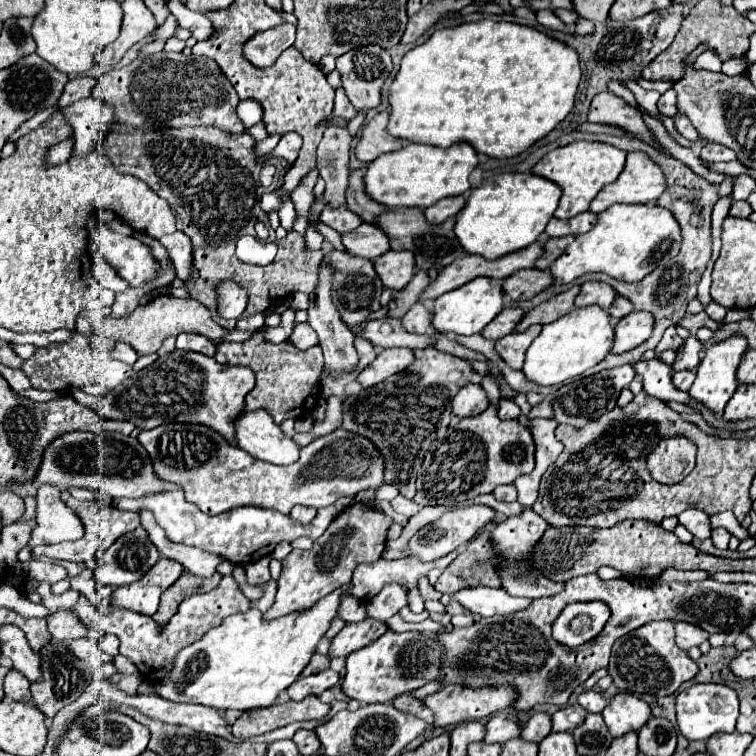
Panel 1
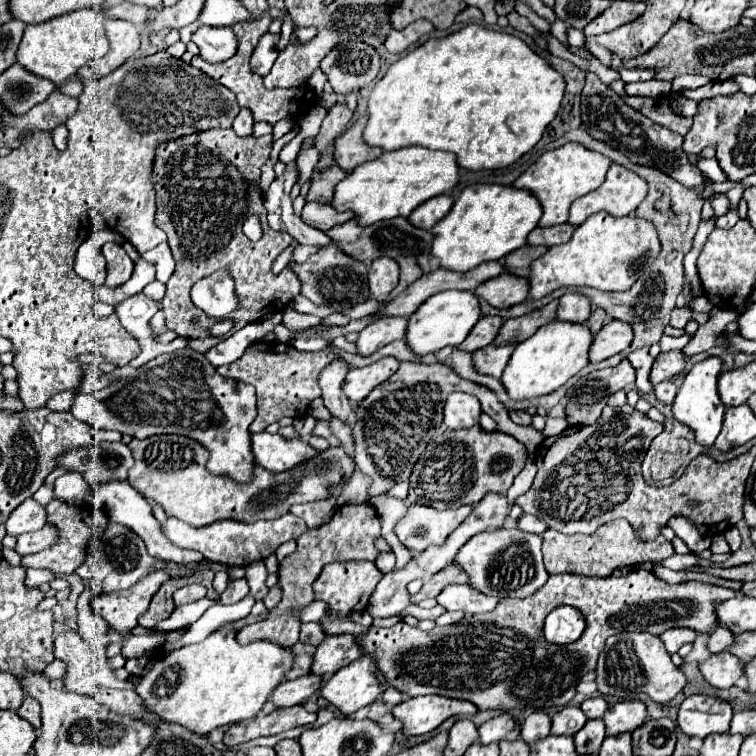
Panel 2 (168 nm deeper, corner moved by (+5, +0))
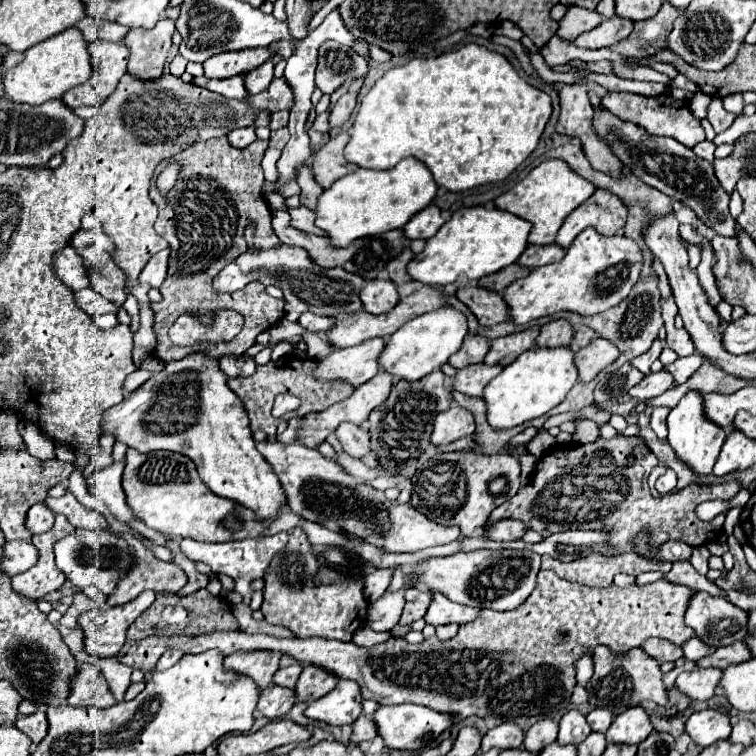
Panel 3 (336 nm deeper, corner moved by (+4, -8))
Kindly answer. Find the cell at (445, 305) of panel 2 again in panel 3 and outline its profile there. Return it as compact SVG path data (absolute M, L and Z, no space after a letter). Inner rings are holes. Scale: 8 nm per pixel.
M444 305L440 309L434 309L432 313L414 317L406 325L402 325L396 333L392 333L386 341L386 349L380 355L380 365L384 371L406 379L406 381L416 381L422 379L424 375L440 369L450 355L454 355L460 347L462 341L468 333L468 319L462 311Z

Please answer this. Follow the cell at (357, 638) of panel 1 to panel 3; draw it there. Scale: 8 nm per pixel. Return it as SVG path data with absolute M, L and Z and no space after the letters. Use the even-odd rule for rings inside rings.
M306 665L298 685L296 685L296 693L298 693L298 701L306 701L310 703L312 699L320 699L322 695L330 693L338 683L338 677L334 673L330 673L324 667L316 667L316 665Z

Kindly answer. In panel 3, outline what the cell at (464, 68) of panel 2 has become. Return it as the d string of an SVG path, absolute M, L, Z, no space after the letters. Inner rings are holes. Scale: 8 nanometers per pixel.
M466 43L438 57L412 59L378 79L360 103L358 117L350 129L346 159L368 169L392 169L400 159L416 157L426 163L440 187L464 191L504 181L536 149L550 115L550 95L528 85L504 55L478 43Z

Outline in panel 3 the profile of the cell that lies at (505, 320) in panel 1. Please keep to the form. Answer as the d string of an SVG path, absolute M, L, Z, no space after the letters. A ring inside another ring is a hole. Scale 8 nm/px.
M466 335L466 341L462 345L462 349L458 353L454 353L454 357L450 357L450 365L456 369L474 365L474 363L482 363L486 353L490 349L490 341L482 335Z

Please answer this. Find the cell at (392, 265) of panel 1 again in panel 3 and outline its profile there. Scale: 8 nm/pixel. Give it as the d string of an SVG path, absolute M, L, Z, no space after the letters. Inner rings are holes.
M370 279L366 281L360 299L368 313L380 315L380 313L388 313L398 303L400 297L396 285L390 279Z

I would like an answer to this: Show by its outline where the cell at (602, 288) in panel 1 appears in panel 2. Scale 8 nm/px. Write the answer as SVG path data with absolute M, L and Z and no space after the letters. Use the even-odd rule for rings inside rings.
M567 293L559 299L557 307L557 321L569 321L569 323L585 323L591 315L591 303L587 297L579 293Z

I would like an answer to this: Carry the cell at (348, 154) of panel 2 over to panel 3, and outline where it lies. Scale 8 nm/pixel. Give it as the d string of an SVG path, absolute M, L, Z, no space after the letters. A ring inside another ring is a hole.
M342 131L336 137L332 137L322 149L318 149L318 153L314 155L312 173L314 173L316 181L324 189L328 189L340 177L344 177L344 175L354 173L356 169L360 169L358 165L346 161L346 157L344 157L346 141L350 141L350 135L346 131Z

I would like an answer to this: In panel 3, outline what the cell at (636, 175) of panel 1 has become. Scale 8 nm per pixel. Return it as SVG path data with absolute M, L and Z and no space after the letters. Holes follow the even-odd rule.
M598 189L588 201L584 201L574 213L570 213L558 231L556 241L568 247L576 235L586 227L596 227L602 235L616 235L628 219L628 207L620 197L608 189Z

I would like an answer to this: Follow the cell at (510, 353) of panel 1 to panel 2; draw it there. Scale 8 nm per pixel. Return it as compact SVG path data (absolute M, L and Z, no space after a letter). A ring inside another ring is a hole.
M487 345L481 351L475 351L473 353L475 371L481 375L491 375L491 377L499 379L511 353L513 353L513 349L515 349L515 345L503 345L503 347Z

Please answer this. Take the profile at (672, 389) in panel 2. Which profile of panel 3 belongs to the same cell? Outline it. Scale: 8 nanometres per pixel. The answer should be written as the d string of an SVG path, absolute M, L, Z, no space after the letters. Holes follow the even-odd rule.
M654 407L654 411L652 411L650 427L654 429L654 433L660 439L666 439L666 417L668 417L668 413L670 413L668 407Z

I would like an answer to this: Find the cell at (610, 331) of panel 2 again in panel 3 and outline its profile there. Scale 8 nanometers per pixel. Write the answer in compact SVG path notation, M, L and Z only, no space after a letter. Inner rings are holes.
M602 337L592 339L588 347L578 349L576 365L578 365L580 381L584 383L592 381L606 365L612 365L618 359L618 353L620 353L618 347Z

